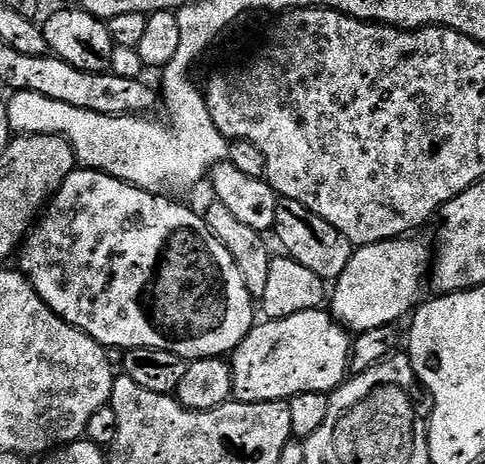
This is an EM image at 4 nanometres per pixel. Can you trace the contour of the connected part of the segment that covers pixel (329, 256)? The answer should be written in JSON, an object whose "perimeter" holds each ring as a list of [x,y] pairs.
{"perimeter":[[[278,198],[272,234],[277,235],[282,249],[285,250],[282,252],[288,258],[299,261],[299,265],[311,269],[311,273],[315,273],[315,277],[326,281],[335,281],[341,276],[343,269],[347,269],[347,261],[351,261],[355,250],[354,244],[350,243],[347,237],[343,237],[343,233],[339,233],[339,229],[335,229],[335,225],[331,225],[327,221],[323,221],[323,217],[311,213],[311,209],[307,209],[307,205],[299,205],[299,201],[290,199]]]}

